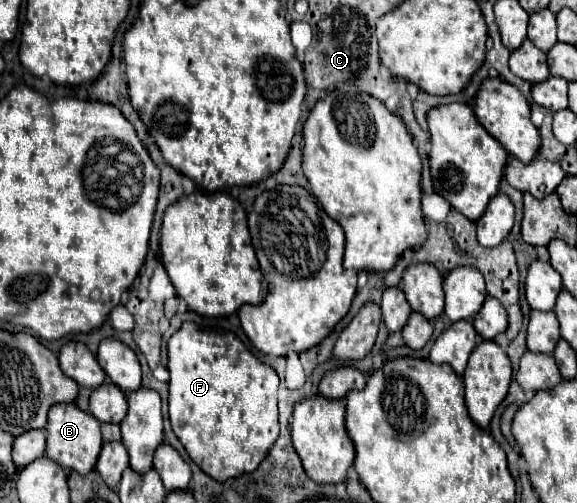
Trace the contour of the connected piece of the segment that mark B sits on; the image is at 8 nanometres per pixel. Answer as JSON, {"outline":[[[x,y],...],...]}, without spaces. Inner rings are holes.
{"outline":[[[55,403],[49,409],[47,451],[45,451],[49,459],[55,459],[65,469],[73,469],[73,471],[79,471],[81,475],[85,475],[95,467],[101,447],[103,447],[103,441],[101,441],[99,421],[91,413],[81,411],[75,403],[61,403],[61,405]]]}

